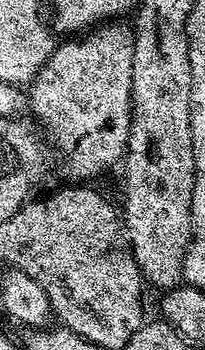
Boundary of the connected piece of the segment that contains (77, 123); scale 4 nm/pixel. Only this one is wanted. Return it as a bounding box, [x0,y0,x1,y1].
[29,22,135,182]

